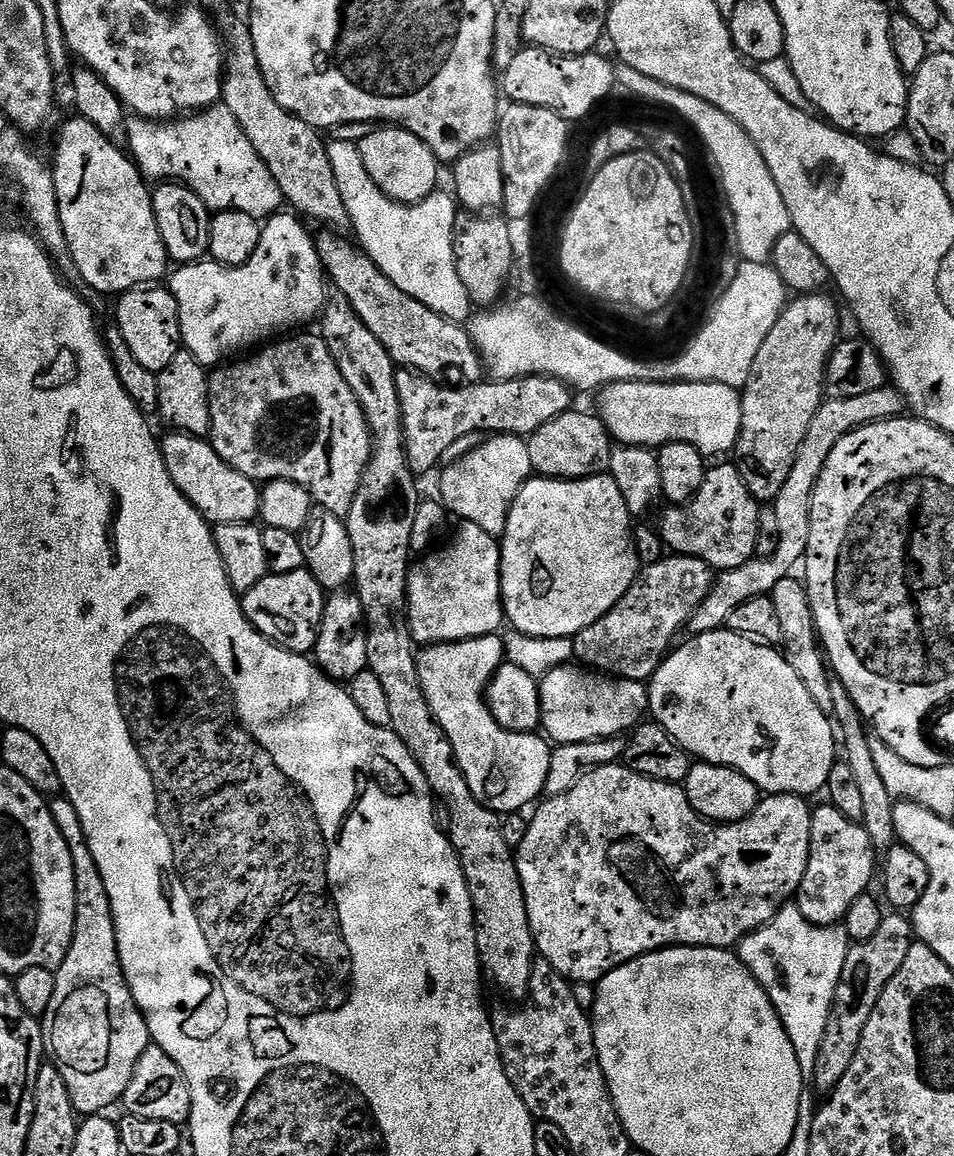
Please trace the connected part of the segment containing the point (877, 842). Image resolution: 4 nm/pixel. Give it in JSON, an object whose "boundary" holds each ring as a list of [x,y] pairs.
{"boundary":[[[835,678],[830,679],[830,698],[834,698],[834,710],[831,715],[834,717],[835,727],[842,737],[843,759],[853,770],[862,793],[862,814],[864,815],[862,823],[870,834],[870,842],[876,847],[877,853],[887,853],[888,849],[898,840],[894,824],[894,810],[897,801],[890,794],[890,790],[886,790],[886,782],[882,782],[882,777],[878,774],[878,765],[874,762],[869,729],[842,681]]]}

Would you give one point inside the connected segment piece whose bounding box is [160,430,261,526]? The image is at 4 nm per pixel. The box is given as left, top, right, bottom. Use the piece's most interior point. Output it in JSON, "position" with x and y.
{"position":[219,493]}

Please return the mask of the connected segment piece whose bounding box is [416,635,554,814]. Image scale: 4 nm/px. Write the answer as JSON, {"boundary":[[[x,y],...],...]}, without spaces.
{"boundary":[[[499,635],[471,636],[445,644],[430,644],[421,647],[416,653],[418,682],[422,682],[422,694],[426,694],[426,702],[430,702],[430,710],[438,726],[442,726],[450,746],[454,746],[456,761],[470,790],[474,790],[478,799],[493,812],[516,814],[524,810],[527,804],[535,805],[545,795],[546,774],[550,774],[554,748],[543,735],[511,732],[494,718],[494,714],[488,708],[486,693],[488,683],[492,681],[492,675],[500,669],[501,664],[505,663],[504,642]]]}

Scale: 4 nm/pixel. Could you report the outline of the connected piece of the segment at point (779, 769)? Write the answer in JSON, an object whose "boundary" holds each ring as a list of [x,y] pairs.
{"boundary":[[[727,630],[692,636],[688,638],[684,645],[682,644],[665,656],[663,662],[660,663],[659,670],[652,675],[651,681],[647,685],[648,712],[651,719],[662,725],[685,748],[689,756],[706,764],[721,764],[727,768],[738,770],[743,776],[750,778],[750,782],[754,782],[754,786],[760,789],[761,793],[805,798],[812,798],[815,792],[823,793],[828,787],[831,768],[838,761],[838,736],[834,731],[834,724],[829,713],[822,711],[818,702],[814,702],[810,690],[806,690],[802,678],[798,678],[798,674],[794,674],[794,666],[790,666],[790,662],[784,657],[783,651],[761,644],[759,640],[751,640],[742,634],[734,634]]]}

